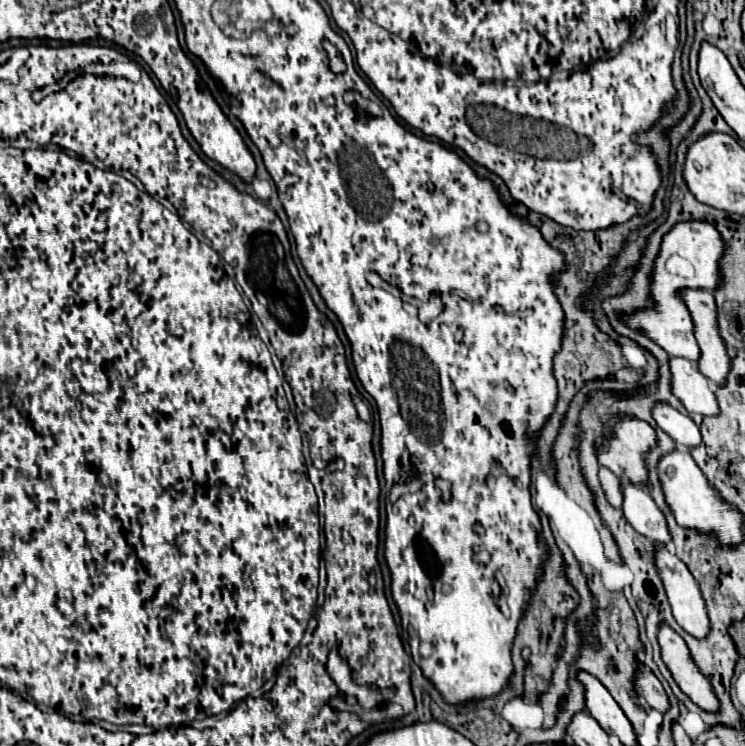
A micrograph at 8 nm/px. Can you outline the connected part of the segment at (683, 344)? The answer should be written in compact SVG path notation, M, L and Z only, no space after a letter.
M688 221L678 223L672 231L662 239L660 255L656 257L654 267L654 309L644 309L642 313L634 313L634 317L626 317L626 323L634 329L640 329L650 339L654 339L662 349L666 349L672 357L684 357L688 361L698 361L698 343L694 337L694 321L686 303L678 293L682 289L706 289L716 291L722 283L720 259L726 251L726 243L722 235L706 221Z

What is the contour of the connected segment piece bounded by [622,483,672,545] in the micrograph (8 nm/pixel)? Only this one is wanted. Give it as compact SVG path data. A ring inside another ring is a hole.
M622 483L624 487L624 515L628 519L628 523L644 537L652 539L658 545L670 545L672 543L672 535L666 523L664 513L660 511L660 507L654 503L652 495L648 489L630 485L630 483Z

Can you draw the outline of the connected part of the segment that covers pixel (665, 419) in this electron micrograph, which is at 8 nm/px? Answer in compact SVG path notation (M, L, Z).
M658 403L654 407L652 415L654 415L658 427L662 431L666 431L680 447L692 449L692 447L698 447L702 443L700 429L696 427L696 423L688 415L678 413L676 409L672 409L666 403Z

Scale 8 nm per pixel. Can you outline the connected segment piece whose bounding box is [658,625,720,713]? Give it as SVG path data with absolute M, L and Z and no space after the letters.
M660 625L658 641L662 647L662 659L666 661L680 689L700 709L716 713L720 709L720 701L714 693L714 687L710 685L710 679L698 669L698 665L694 665L694 659L690 657L690 649L684 639L668 625Z

